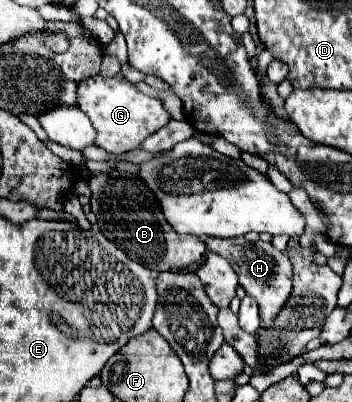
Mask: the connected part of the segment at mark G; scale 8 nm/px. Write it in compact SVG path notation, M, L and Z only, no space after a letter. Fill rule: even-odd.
M97 74L81 80L77 84L77 100L77 108L91 120L93 128L97 130L95 146L115 156L135 150L147 136L157 132L171 120L169 112L157 98L145 96L135 88L135 84L125 80L123 74L115 74L111 78L103 78Z

